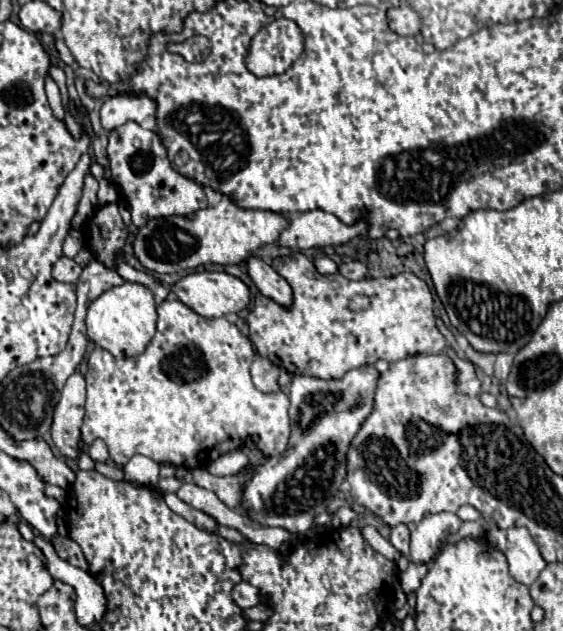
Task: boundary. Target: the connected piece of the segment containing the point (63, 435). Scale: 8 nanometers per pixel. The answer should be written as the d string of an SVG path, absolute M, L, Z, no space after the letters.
M76 371L64 385L60 401L54 409L54 423L52 423L52 441L62 457L78 459L80 455L80 427L84 417L84 399L86 399L86 385L84 377Z

